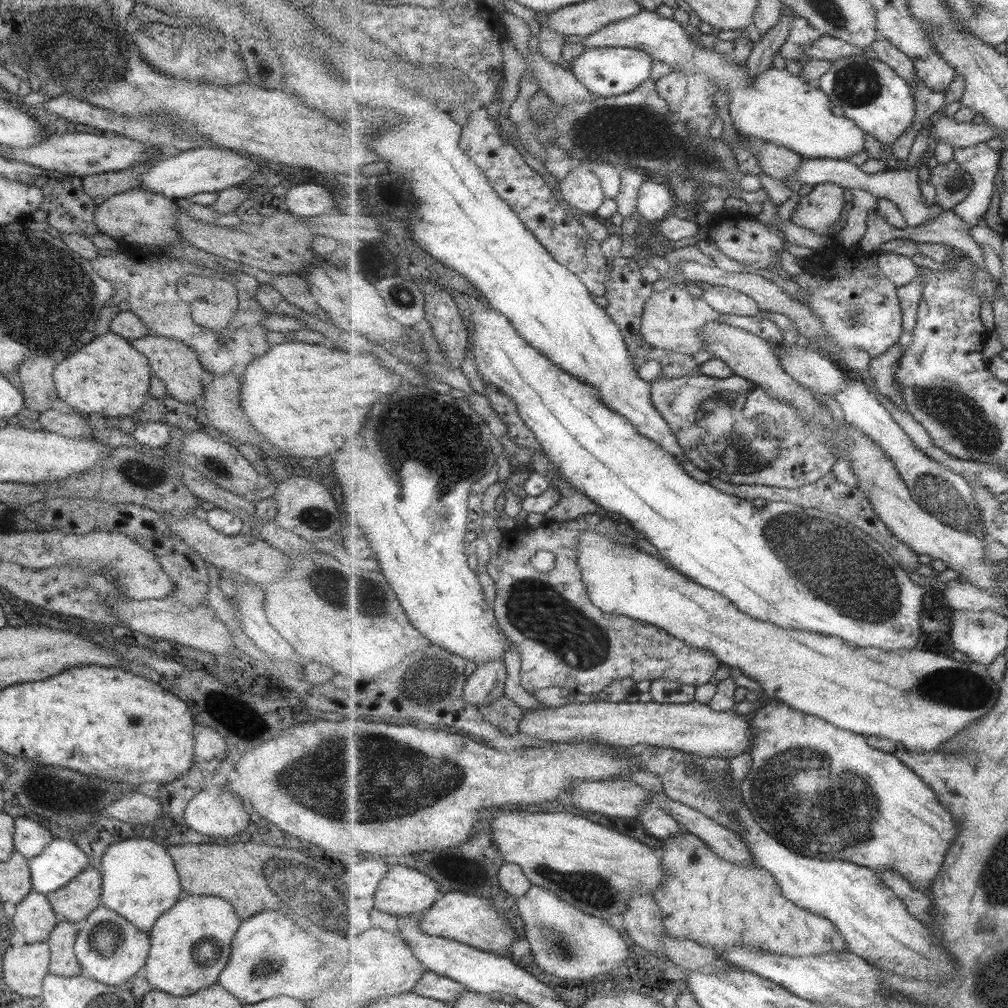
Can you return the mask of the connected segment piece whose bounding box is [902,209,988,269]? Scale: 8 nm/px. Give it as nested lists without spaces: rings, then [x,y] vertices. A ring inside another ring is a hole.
[[[948,209],[936,220],[919,227],[909,225],[902,229],[902,232],[904,232],[904,239],[930,244],[947,244],[954,250],[960,249],[968,253],[974,263],[988,269],[981,244],[976,242],[970,234],[972,227],[957,215],[955,209]]]

